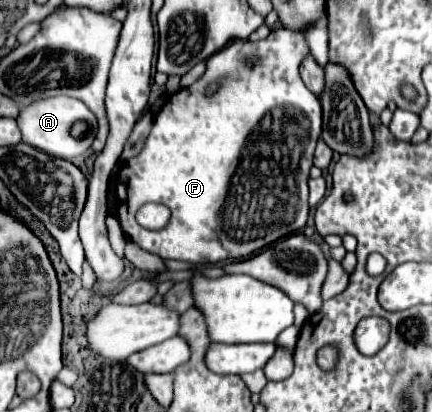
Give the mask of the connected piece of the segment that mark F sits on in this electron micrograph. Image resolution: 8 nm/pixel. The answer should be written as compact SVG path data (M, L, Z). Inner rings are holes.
M273 28L265 40L233 42L219 50L207 60L203 78L169 96L155 116L145 148L121 168L121 184L115 192L119 198L117 218L123 232L143 250L161 258L207 264L217 260L213 254L217 248L209 246L215 244L211 234L215 234L233 260L243 260L285 234L303 230L309 216L307 180L315 144L321 136L321 104L299 76L299 64L307 54L309 46L303 34ZM209 84L217 84L219 88L207 94ZM147 202L165 204L171 210L171 220L165 228L153 232L137 224L135 212ZM205 226L213 232L205 234Z

